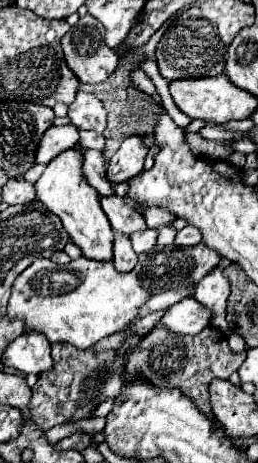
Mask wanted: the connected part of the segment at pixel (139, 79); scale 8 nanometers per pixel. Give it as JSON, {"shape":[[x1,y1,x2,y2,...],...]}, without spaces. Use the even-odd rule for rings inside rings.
{"shape":[[133,71,133,73,131,73,131,79,133,79,133,85,135,85,137,89,141,89,141,91,145,91,145,93,149,93,149,95,157,95,155,85,151,83,151,79,149,79,143,71]]}

